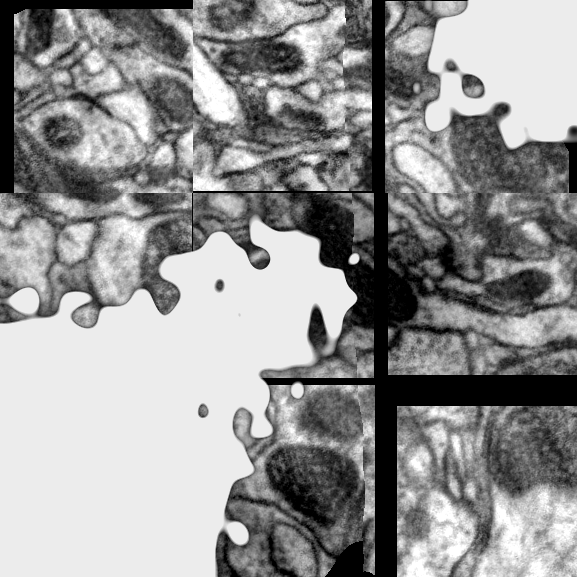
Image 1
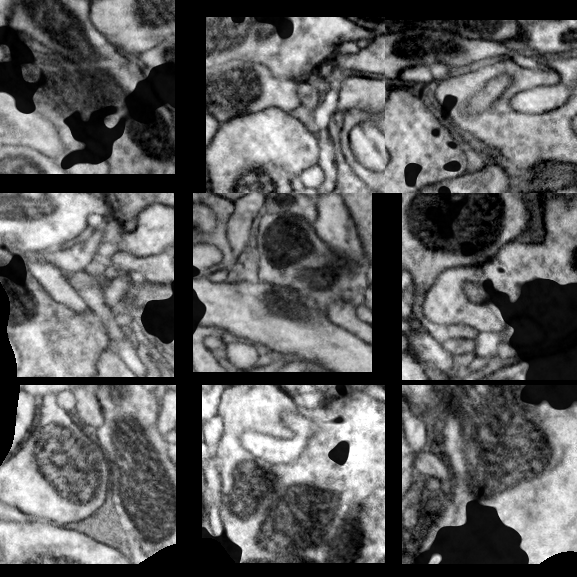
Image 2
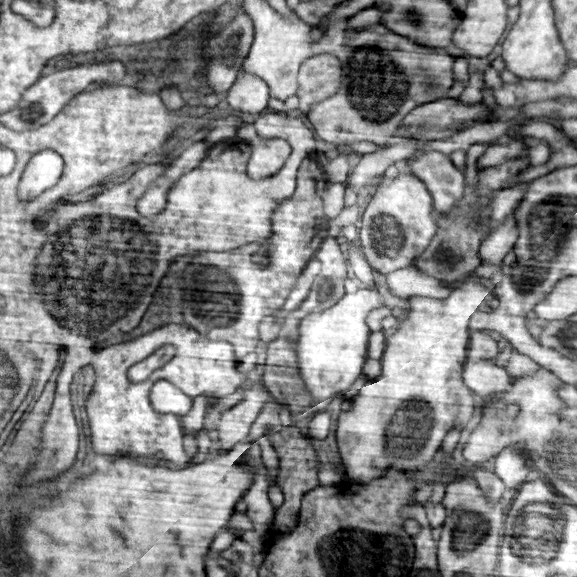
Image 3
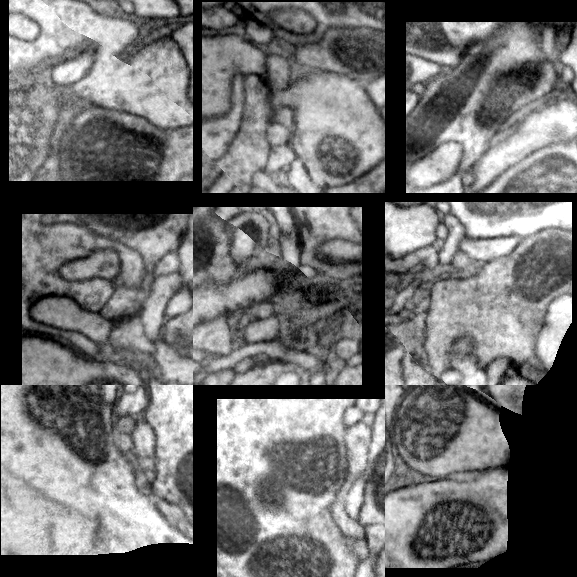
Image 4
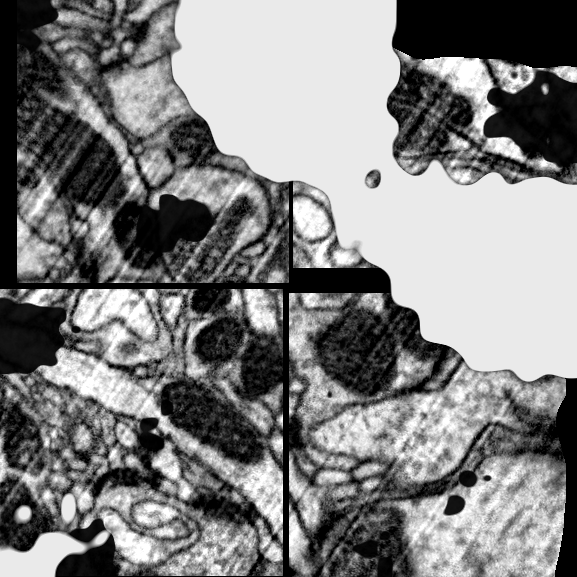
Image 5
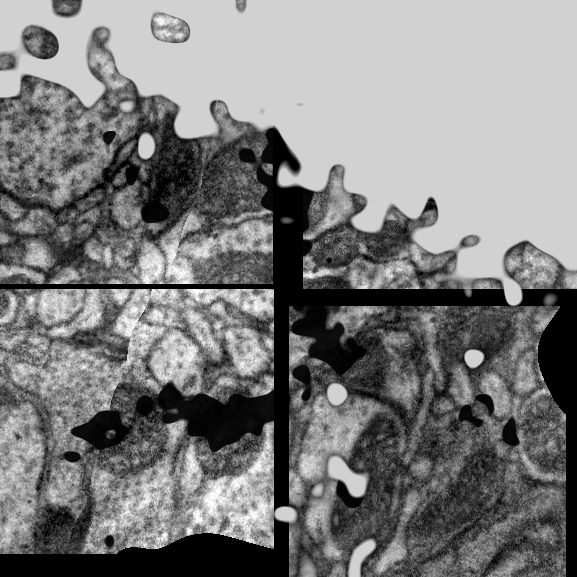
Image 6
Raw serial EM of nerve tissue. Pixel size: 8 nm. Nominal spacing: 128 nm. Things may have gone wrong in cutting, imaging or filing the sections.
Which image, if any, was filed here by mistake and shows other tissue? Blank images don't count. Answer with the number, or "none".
6

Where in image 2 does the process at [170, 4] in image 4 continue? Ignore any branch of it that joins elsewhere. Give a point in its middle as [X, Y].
[419, 74]

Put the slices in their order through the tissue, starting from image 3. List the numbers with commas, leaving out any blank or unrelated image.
3, 4, 2, 5, 1

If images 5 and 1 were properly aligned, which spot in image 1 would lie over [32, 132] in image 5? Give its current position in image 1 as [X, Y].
[32, 153]

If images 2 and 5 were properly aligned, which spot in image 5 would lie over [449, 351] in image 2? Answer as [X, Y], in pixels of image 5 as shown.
[319, 478]

